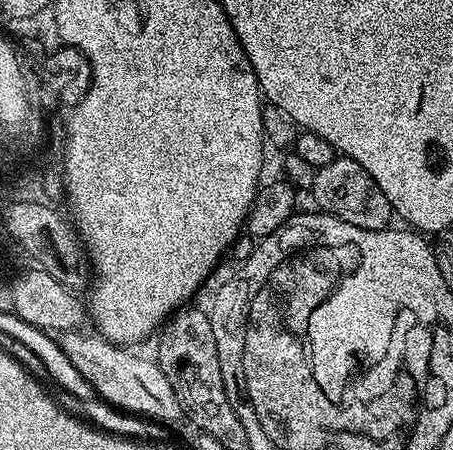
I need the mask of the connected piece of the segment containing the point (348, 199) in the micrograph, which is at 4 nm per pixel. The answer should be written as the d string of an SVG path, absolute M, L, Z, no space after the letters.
M335 156L328 167L320 167L314 174L312 196L319 210L344 223L352 223L352 227L361 229L384 229L391 224L390 217L395 216L394 208L388 203L388 195L380 191L376 179L360 167L350 157Z

